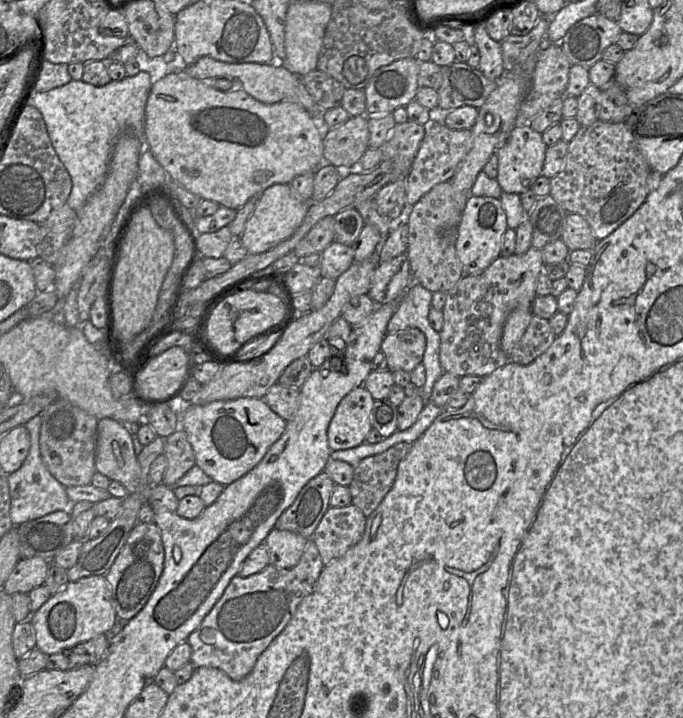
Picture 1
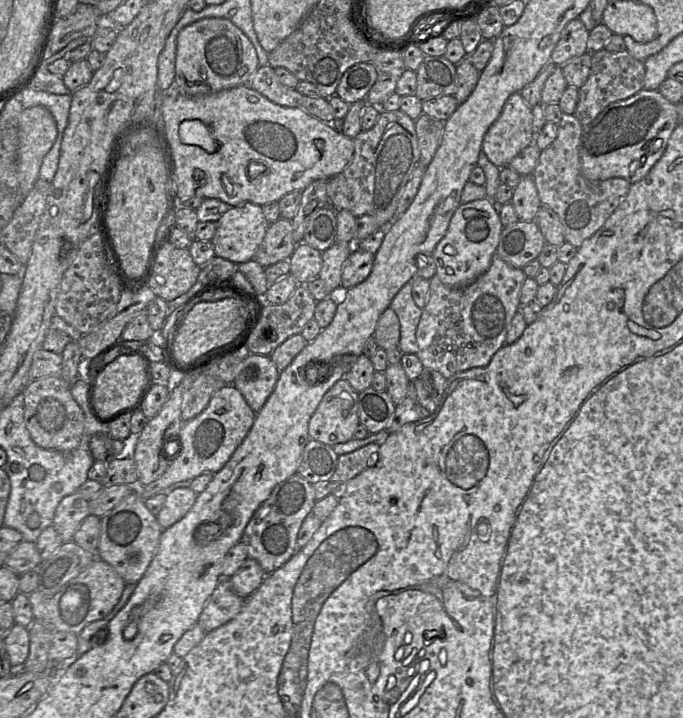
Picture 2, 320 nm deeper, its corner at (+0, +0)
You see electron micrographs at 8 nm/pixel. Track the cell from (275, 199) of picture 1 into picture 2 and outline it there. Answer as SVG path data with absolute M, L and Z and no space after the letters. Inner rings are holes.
M251 202L232 206L216 221L216 231L211 239L215 255L236 264L253 259L269 225L263 215L262 206Z

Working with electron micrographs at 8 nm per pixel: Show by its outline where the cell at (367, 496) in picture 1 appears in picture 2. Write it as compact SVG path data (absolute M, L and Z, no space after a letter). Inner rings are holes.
M370 443L353 452L338 456L336 470L329 480L331 494L340 499L348 482L377 462L379 443Z

